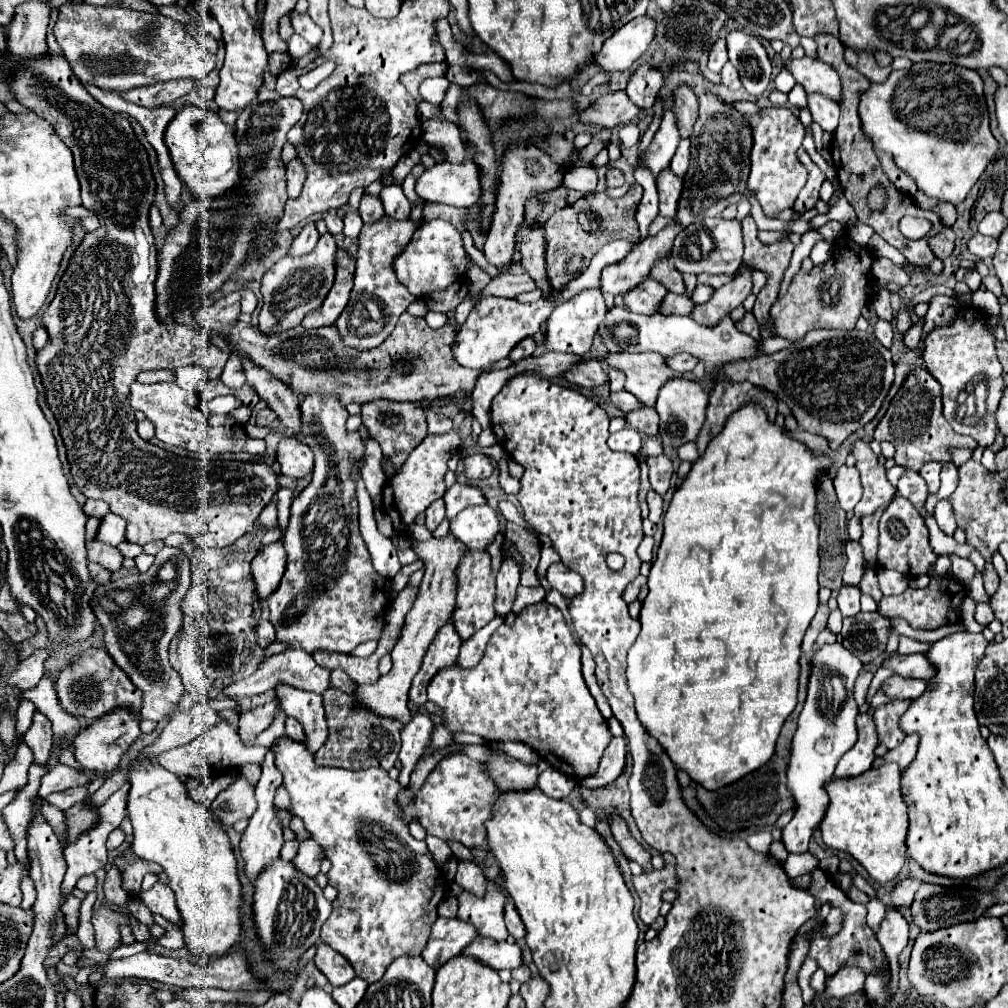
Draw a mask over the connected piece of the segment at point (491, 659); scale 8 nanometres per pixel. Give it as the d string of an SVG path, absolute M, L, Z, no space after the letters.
M538 602L520 612L516 616L514 626L502 624L486 646L486 654L476 668L462 670L456 664L440 670L430 686L428 700L438 704L444 710L444 726L436 726L432 734L432 746L426 750L436 750L452 744L454 732L470 732L478 734L484 740L518 740L532 746L550 766L572 776L584 778L598 770L600 756L610 744L610 730L600 714L584 678L580 664L580 644L570 634L564 616L556 606L548 606L548 602Z

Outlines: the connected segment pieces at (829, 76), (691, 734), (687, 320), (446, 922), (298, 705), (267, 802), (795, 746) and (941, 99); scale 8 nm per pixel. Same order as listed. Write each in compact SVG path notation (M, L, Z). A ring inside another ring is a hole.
M804 56L800 60L788 60L786 68L792 72L796 82L804 86L806 92L824 94L828 98L834 98L834 102L840 104L840 98L842 98L840 76L832 66Z
M746 404L738 412L734 412L724 430L708 444L708 450L702 458L698 458L682 482L682 486L674 492L668 512L664 514L664 538L656 554L656 562L652 564L648 576L648 596L642 602L640 612L640 636L632 644L628 652L628 690L636 700L638 720L644 730L660 742L670 760L678 770L684 770L692 782L704 786L706 790L718 790L720 786L732 784L740 780L744 774L750 774L764 766L776 748L776 740L782 730L782 722L790 716L798 702L798 678L800 678L800 644L806 628L810 626L812 616L818 608L818 526L814 522L816 516L816 476L820 470L830 468L830 458L812 452L802 442L796 442L786 436L786 430L778 424L768 422L766 412L760 406Z
M610 310L606 320L604 320L604 326L600 326L598 334L602 338L602 342L606 344L606 350L608 352L658 352L662 356L676 356L680 352L690 352L694 356L700 358L700 362L706 364L706 370L708 374L714 374L714 370L724 364L724 362L734 362L734 360L740 360L740 358L746 358L746 356L756 356L758 352L758 342L754 338L750 338L748 334L742 334L740 330L736 330L734 322L730 318L724 318L716 328L706 328L706 326L698 326L690 316L664 316L664 314L658 314L658 316L634 316L632 324L636 326L636 332L638 336L632 340L632 342L618 342L614 336L612 336L612 326L616 322L620 322L624 318L624 312L622 310Z
M438 918L432 924L428 946L422 950L420 956L424 958L424 962L428 962L428 966L438 970L450 958L458 956L462 948L466 948L468 942L472 942L472 938L476 936L476 928L468 922L462 922L458 918Z
M278 686L276 694L280 698L280 704L288 716L294 716L306 734L304 744L308 746L308 752L316 754L316 750L326 742L328 738L328 724L322 708L322 696L314 692L296 690L290 686Z
M270 748L268 754L264 756L264 762L262 762L262 776L256 784L258 808L252 814L252 818L248 820L248 828L244 830L242 840L240 840L240 854L242 854L242 860L246 862L246 874L252 882L268 864L272 864L272 860L276 860L276 856L280 854L280 846L284 844L280 818L276 818L276 806L274 806L274 794L276 794L278 786L282 786L282 776L280 776L280 770L274 764L274 754L272 754L272 748Z
M840 642L824 646L822 650L814 652L812 656L812 676L810 676L810 688L808 688L808 700L804 704L804 710L798 720L798 730L792 740L792 756L790 756L790 766L788 766L788 788L796 798L796 814L794 818L782 828L782 844L788 852L806 852L810 842L810 836L814 828L818 828L820 820L826 814L828 808L828 794L824 790L824 784L832 778L834 768L838 760L844 756L846 750L850 750L856 744L856 716L858 716L858 704L852 698L852 686L854 680L858 678L862 670L862 662L850 654ZM826 658L832 658L832 672L836 672L844 686L846 686L846 700L840 708L838 714L826 716L820 712L820 694L822 694L822 682L828 678L828 668L830 662Z
M924 62L924 64L914 64L910 70L892 70L890 78L884 84L872 84L860 98L860 118L862 118L862 128L866 132L866 136L872 140L872 146L876 152L890 152L896 160L896 164L916 180L918 190L922 190L926 196L938 198L938 200L946 200L952 204L960 204L966 194L970 192L970 188L978 182L978 178L982 176L982 172L988 168L988 164L994 160L996 152L998 152L998 142L990 132L990 118L988 118L988 110L986 110L986 100L984 100L984 92L982 92L982 78L976 70L964 68L964 66L956 66L956 64L936 64L936 62Z

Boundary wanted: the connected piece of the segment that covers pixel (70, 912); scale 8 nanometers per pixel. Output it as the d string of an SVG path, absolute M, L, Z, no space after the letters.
M72 894L66 896L66 900L62 902L61 910L65 915L65 922L70 928L70 932L74 934L78 928L78 915L80 910L80 900Z

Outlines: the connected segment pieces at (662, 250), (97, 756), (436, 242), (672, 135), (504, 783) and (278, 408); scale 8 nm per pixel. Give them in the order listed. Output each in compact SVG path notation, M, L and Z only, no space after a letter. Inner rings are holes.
M670 224L664 230L660 230L660 234L648 236L648 240L638 242L634 252L628 254L626 260L622 260L616 266L604 268L602 292L618 296L620 288L636 288L640 282L644 282L646 276L650 276L652 266L668 256L674 238L680 232L680 224Z
M114 710L112 714L92 722L88 728L80 730L80 734L74 740L74 756L88 770L110 772L110 770L114 770L122 762L124 754L130 750L132 742L138 736L140 736L140 724L136 720L136 714L128 712L128 710Z
M430 220L418 226L410 244L394 262L394 272L412 296L426 298L434 290L446 288L450 282L454 282L456 274L466 272L466 266L468 266L468 254L462 246L460 232L446 220Z
M668 108L662 116L660 128L654 134L652 144L640 156L640 164L648 168L654 174L654 178L658 178L658 174L670 166L670 160L678 144L680 144L680 132L678 132L676 116L674 116L674 110Z
M500 752L490 758L488 774L494 778L500 790L528 790L536 788L536 766L522 764L520 760Z
M242 358L246 380L256 388L260 398L278 414L278 418L284 422L288 434L300 432L300 398L292 392L292 388L284 382L280 382L276 376L268 374L268 370L260 370L254 362L248 362L248 358Z

